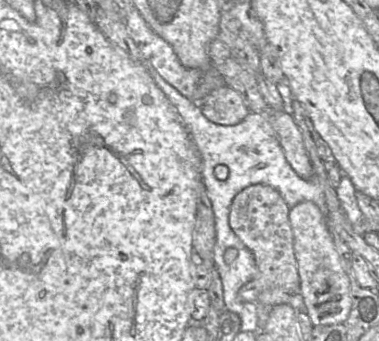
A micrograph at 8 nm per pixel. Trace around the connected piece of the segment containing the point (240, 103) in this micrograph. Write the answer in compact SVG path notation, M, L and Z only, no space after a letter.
M227 85L212 91L199 105L202 114L219 125L236 125L250 113L241 95Z

